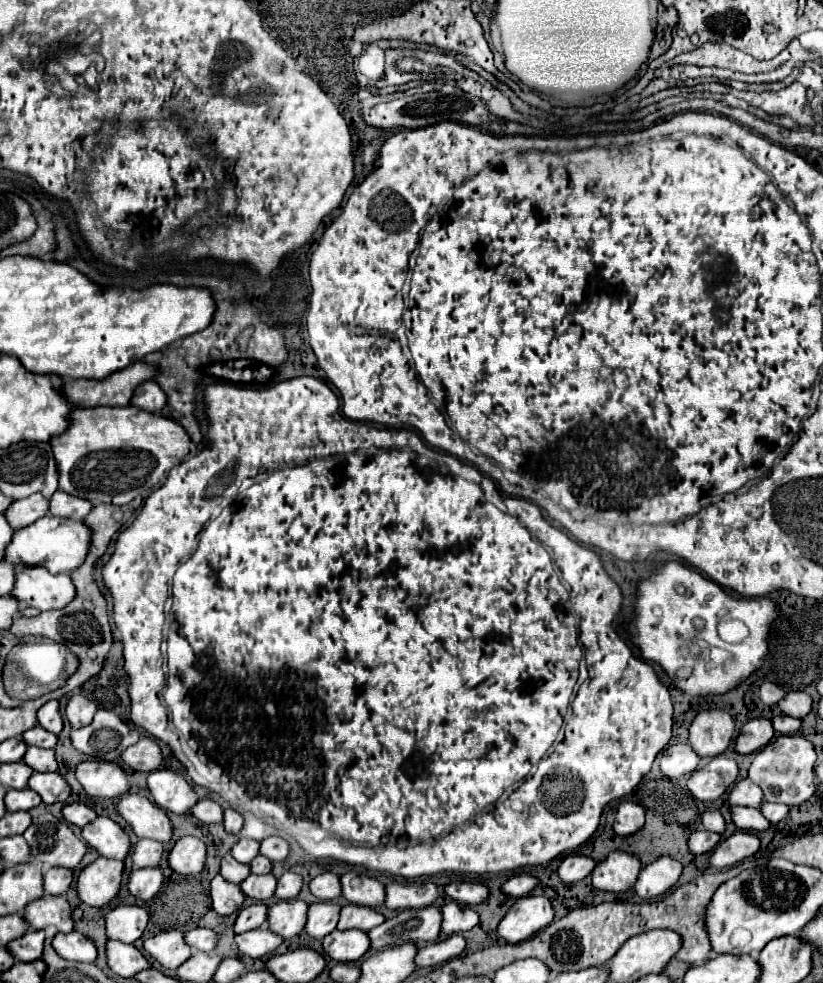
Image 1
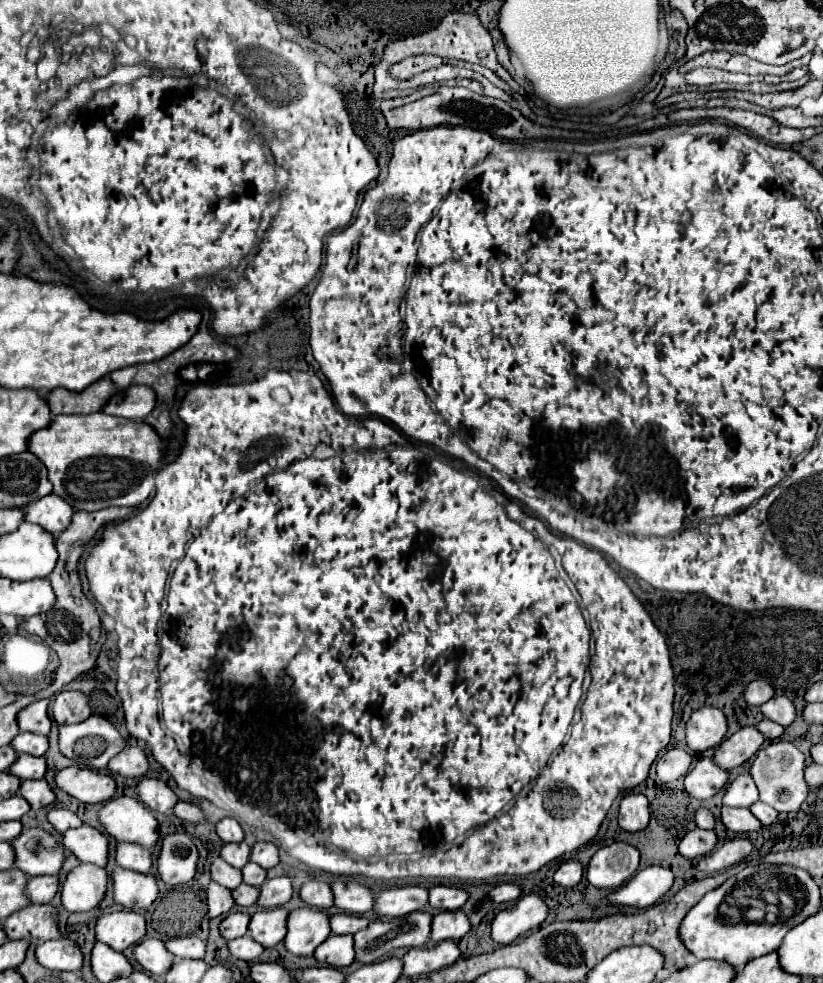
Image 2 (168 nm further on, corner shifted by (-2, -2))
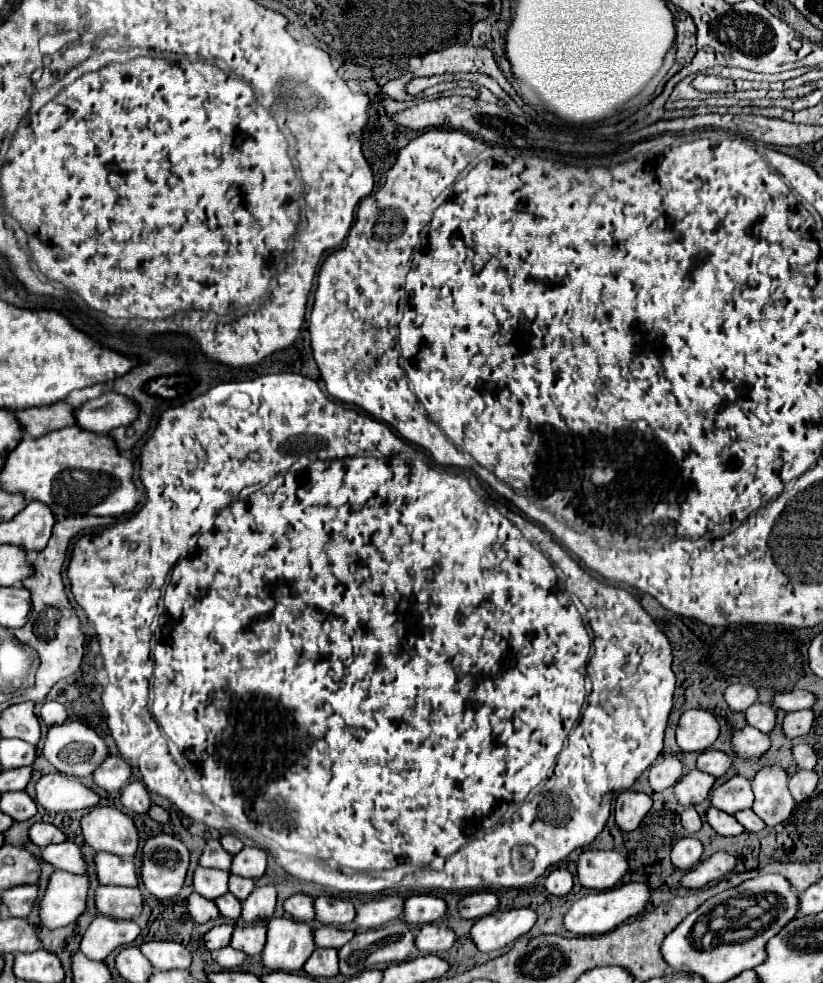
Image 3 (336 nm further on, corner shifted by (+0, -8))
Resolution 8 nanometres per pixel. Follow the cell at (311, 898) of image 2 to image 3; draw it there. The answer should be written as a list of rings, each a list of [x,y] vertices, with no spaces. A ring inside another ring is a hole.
[[[295,894],[285,900],[283,910],[287,914],[291,914],[291,918],[295,918],[295,920],[309,922],[309,920],[313,920],[313,898],[305,896],[305,894]]]

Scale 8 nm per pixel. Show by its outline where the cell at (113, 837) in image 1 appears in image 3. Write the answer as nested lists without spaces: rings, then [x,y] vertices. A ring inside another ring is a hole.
[[[75,842],[49,844],[41,850],[41,860],[53,864],[57,870],[65,870],[71,874],[85,874],[85,860],[81,856],[81,848]]]

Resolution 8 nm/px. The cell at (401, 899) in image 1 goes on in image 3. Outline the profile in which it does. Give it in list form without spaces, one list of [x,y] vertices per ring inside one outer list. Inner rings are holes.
[[[385,896],[381,900],[361,904],[355,914],[355,924],[363,930],[383,926],[403,914],[403,902],[405,898],[401,896]]]

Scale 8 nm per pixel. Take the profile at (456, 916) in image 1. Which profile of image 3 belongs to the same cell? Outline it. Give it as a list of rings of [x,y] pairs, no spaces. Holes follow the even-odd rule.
[[[425,924],[415,932],[415,946],[421,952],[437,954],[443,950],[449,950],[455,942],[455,934],[449,928],[443,928],[439,924]]]

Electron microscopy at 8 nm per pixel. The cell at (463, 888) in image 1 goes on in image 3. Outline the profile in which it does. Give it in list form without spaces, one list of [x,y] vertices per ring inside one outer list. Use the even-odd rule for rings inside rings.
[[[417,894],[409,896],[405,900],[405,910],[403,910],[403,920],[409,924],[429,924],[439,920],[445,914],[447,906],[441,898],[431,896],[431,894]]]

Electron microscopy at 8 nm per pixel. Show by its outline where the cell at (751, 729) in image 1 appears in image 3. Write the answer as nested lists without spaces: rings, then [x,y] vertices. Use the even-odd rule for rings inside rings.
[[[705,750],[697,756],[695,766],[697,766],[697,770],[703,770],[703,772],[717,778],[717,776],[725,774],[725,770],[731,766],[731,760],[727,754],[719,752],[719,750]]]

